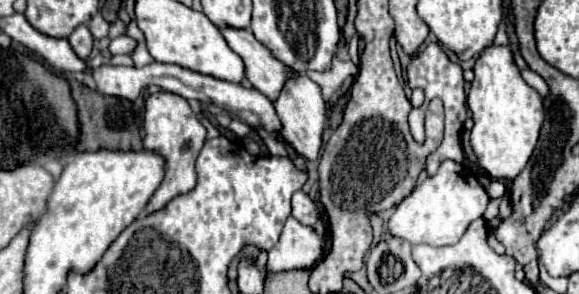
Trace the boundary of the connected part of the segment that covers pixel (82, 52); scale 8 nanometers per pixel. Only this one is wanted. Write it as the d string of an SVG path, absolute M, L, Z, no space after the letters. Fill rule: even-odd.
M85 24L79 26L79 28L69 36L69 44L71 44L71 48L75 50L75 54L77 54L79 58L87 60L89 54L91 54L91 48L93 48L93 36L91 36L89 28L87 28Z

